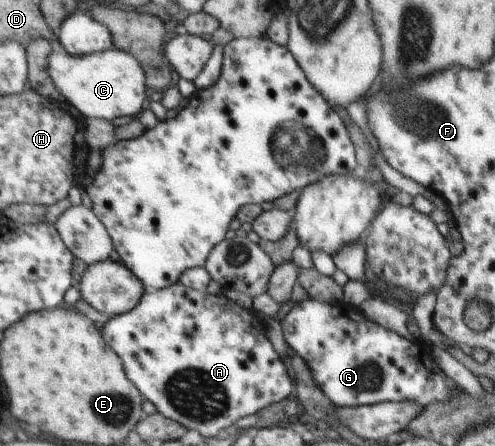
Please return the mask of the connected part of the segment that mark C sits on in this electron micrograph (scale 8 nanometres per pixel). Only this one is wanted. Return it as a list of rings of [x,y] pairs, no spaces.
[[[114,45],[109,49],[90,54],[73,55],[55,48],[47,61],[49,83],[61,97],[63,105],[74,107],[86,118],[117,119],[138,116],[145,109],[147,85],[139,61],[125,49]]]

